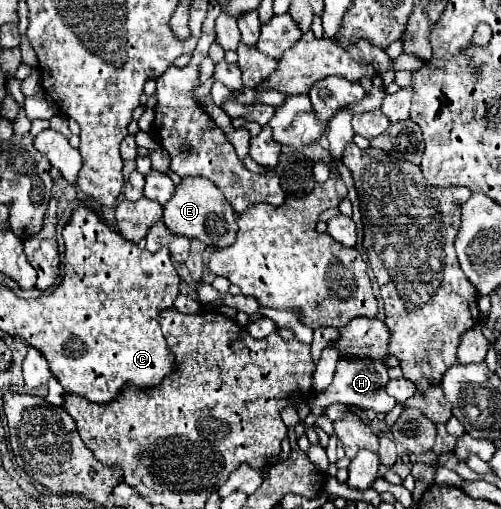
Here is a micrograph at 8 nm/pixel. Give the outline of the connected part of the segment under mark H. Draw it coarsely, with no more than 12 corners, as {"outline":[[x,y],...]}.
{"outline":[[337,360],[325,392],[311,402],[304,434],[333,402],[387,414],[385,360]]}

